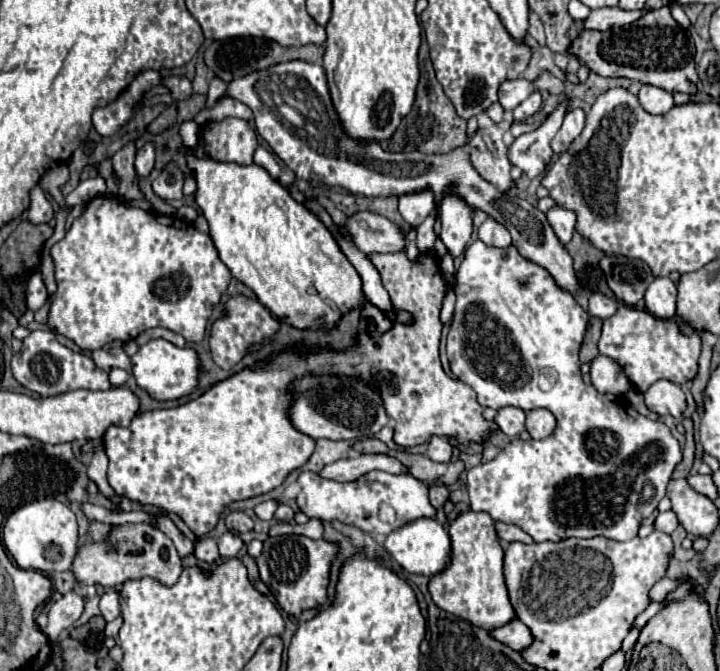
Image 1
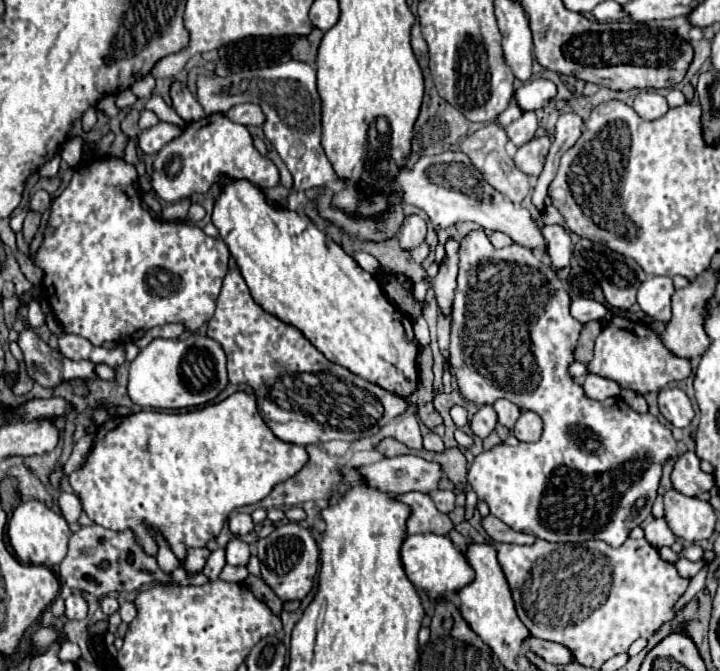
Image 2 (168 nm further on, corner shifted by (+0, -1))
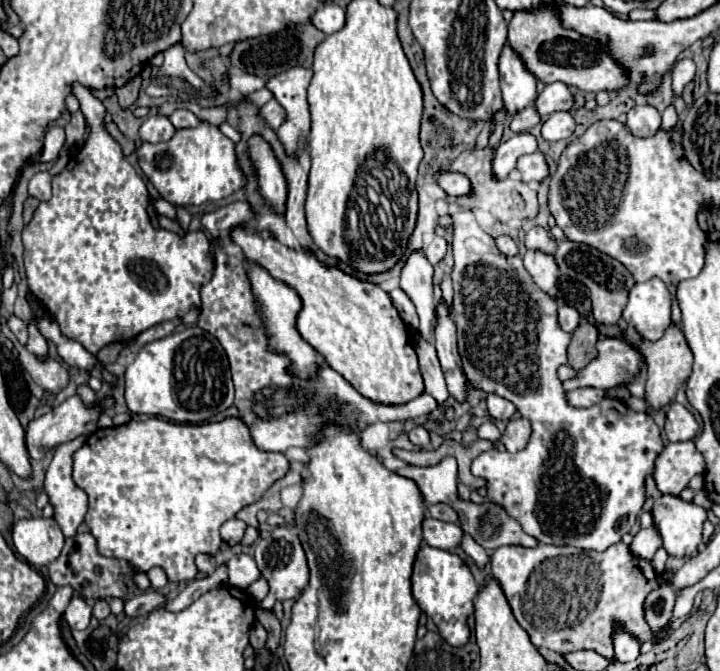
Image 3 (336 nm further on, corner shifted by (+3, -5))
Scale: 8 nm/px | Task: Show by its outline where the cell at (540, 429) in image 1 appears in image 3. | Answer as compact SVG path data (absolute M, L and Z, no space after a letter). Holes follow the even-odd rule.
M518 417L518 419L512 419L506 425L506 431L502 433L502 443L506 445L506 449L510 453L516 453L516 451L520 451L520 449L524 449L528 445L530 435L532 435L530 421Z

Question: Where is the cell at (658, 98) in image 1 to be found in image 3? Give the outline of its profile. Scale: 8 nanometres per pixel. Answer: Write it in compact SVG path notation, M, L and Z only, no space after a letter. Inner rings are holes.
M636 105L628 111L626 125L636 137L650 137L660 127L660 113L652 105Z

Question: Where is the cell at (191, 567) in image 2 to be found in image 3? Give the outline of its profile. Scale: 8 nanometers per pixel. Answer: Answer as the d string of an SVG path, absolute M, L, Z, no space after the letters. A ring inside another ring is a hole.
M200 553L200 555L196 555L196 567L202 575L210 575L216 569L216 559L212 555Z

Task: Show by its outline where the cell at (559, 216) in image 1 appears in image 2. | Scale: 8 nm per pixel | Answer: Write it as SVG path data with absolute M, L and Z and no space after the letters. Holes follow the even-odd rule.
M545 225L541 231L543 231L543 237L547 239L547 255L543 257L543 261L549 263L553 271L569 267L571 239L565 233L565 229L561 225Z

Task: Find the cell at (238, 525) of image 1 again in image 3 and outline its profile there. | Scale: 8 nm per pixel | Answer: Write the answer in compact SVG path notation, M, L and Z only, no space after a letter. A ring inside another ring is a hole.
M230 519L230 521L226 521L226 523L222 525L220 535L222 535L222 539L224 539L226 543L236 545L236 543L242 541L244 529L246 529L246 523L244 523L244 521L240 521L240 519Z

